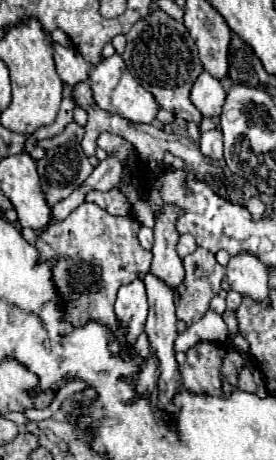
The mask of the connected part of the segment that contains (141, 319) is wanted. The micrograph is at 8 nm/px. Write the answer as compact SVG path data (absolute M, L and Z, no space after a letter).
M140 279L134 283L122 285L118 289L114 313L116 313L118 323L126 329L126 341L130 345L134 345L138 335L144 331L144 323L146 323L146 315L148 315L146 289Z

